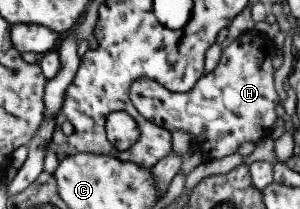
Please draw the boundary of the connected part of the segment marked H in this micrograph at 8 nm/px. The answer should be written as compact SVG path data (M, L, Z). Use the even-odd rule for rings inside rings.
M252 35L250 43L240 41L230 42L221 52L220 63L211 73L202 76L194 87L186 93L174 93L166 86L147 77L139 77L130 86L128 100L138 110L144 119L153 122L158 127L169 132L183 129L192 133L191 143L200 147L200 155L204 162L214 159L222 159L226 155L232 155L238 151L240 145L252 141L257 144L270 137L278 119L276 105L281 103L280 97L274 88L274 73L272 58L277 53L277 48L272 39L266 39L266 35Z

